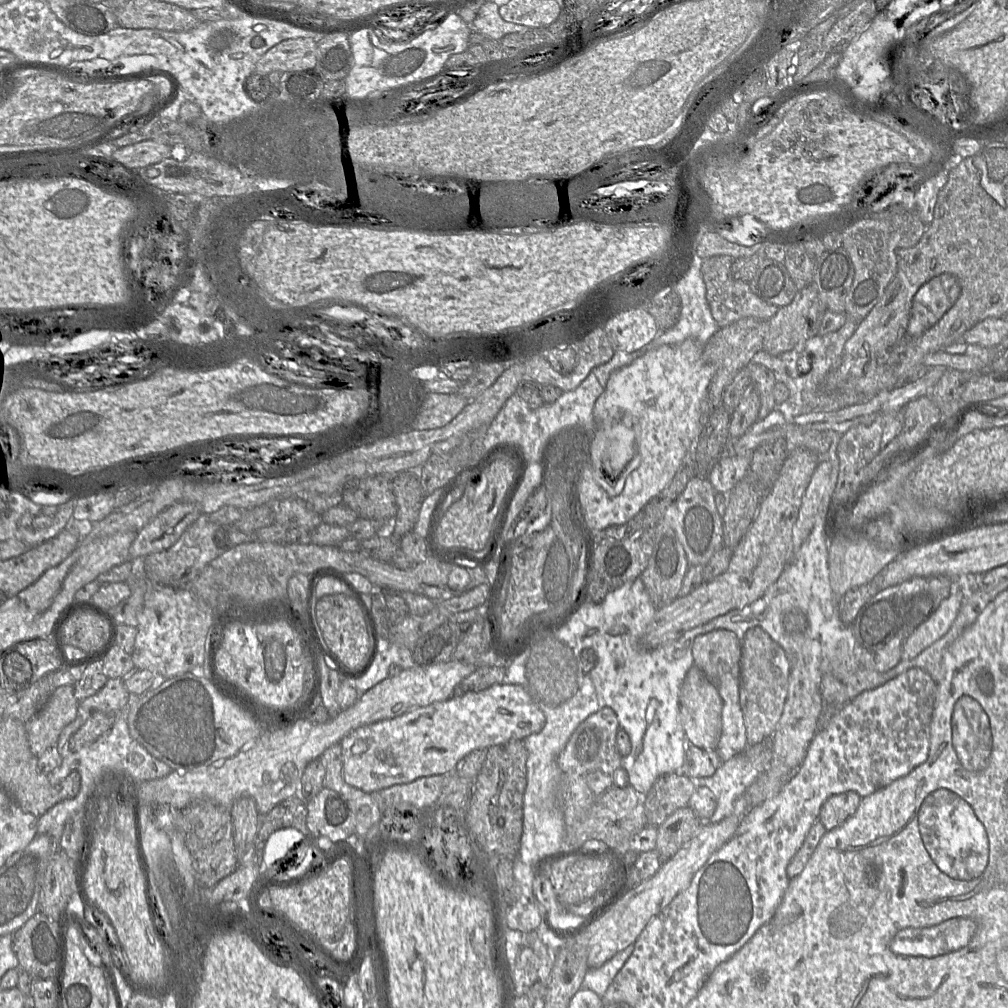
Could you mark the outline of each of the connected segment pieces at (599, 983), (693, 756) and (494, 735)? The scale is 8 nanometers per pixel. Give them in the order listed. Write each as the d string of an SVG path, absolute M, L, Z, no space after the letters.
M631 944L602 966L589 969L583 979L582 988L590 989L600 998L603 998L613 979L632 955L633 951L634 944Z
M688 744L682 771L686 776L697 780L712 776L722 763L715 750L705 750Z
M501 683L477 692L468 692L461 697L450 697L433 702L406 713L369 725L361 726L340 741L343 759L343 777L347 784L366 793L389 788L397 784L410 783L421 777L450 775L457 763L476 749L518 739L524 740L545 726L544 713L530 699L520 685Z

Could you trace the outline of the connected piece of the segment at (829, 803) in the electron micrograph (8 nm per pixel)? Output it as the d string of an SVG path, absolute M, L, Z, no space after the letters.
M853 791L833 795L821 807L818 820L826 831L833 830L855 814L861 800Z

